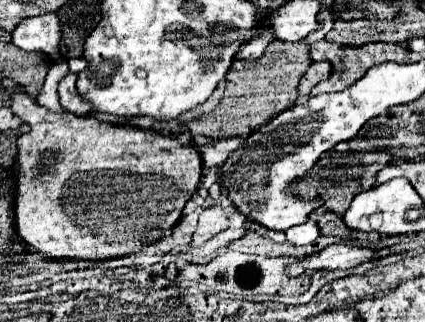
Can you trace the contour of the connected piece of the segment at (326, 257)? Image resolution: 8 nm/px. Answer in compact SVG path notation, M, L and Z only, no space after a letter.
M346 243L330 245L324 251L320 251L318 255L310 255L302 263L292 265L292 269L288 269L288 273L302 275L306 269L310 269L310 271L314 271L314 269L326 269L326 271L352 269L366 261L374 261L378 257L380 257L380 253L370 247L356 247L356 245L346 245Z

